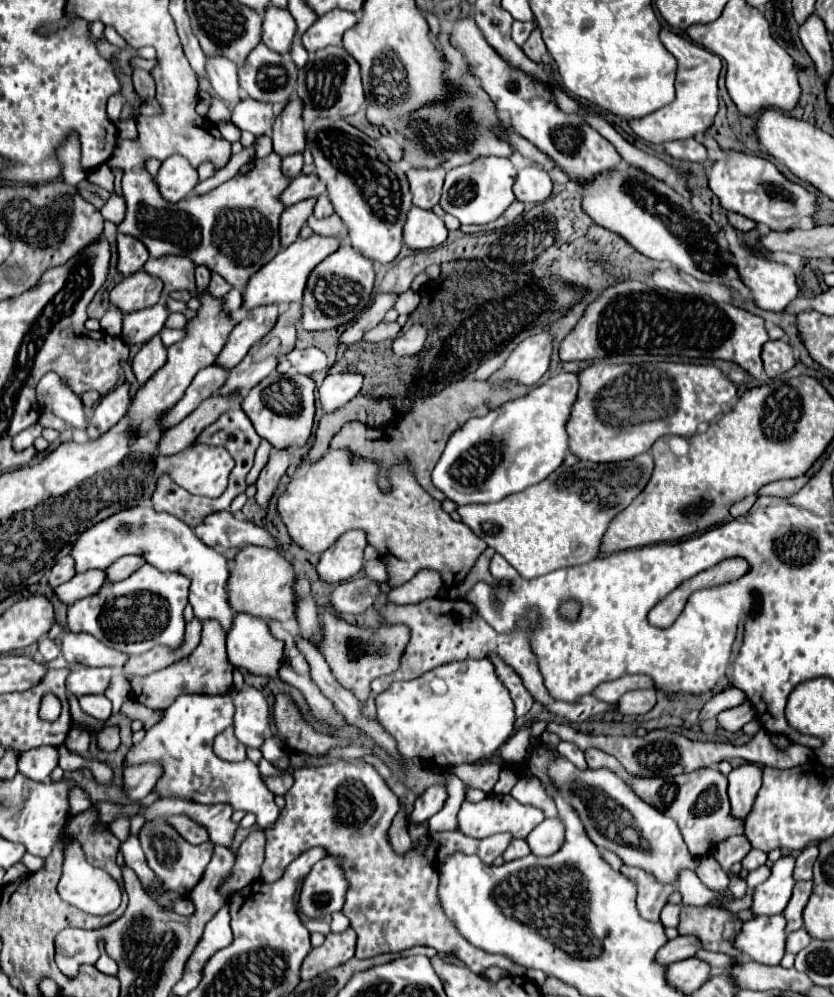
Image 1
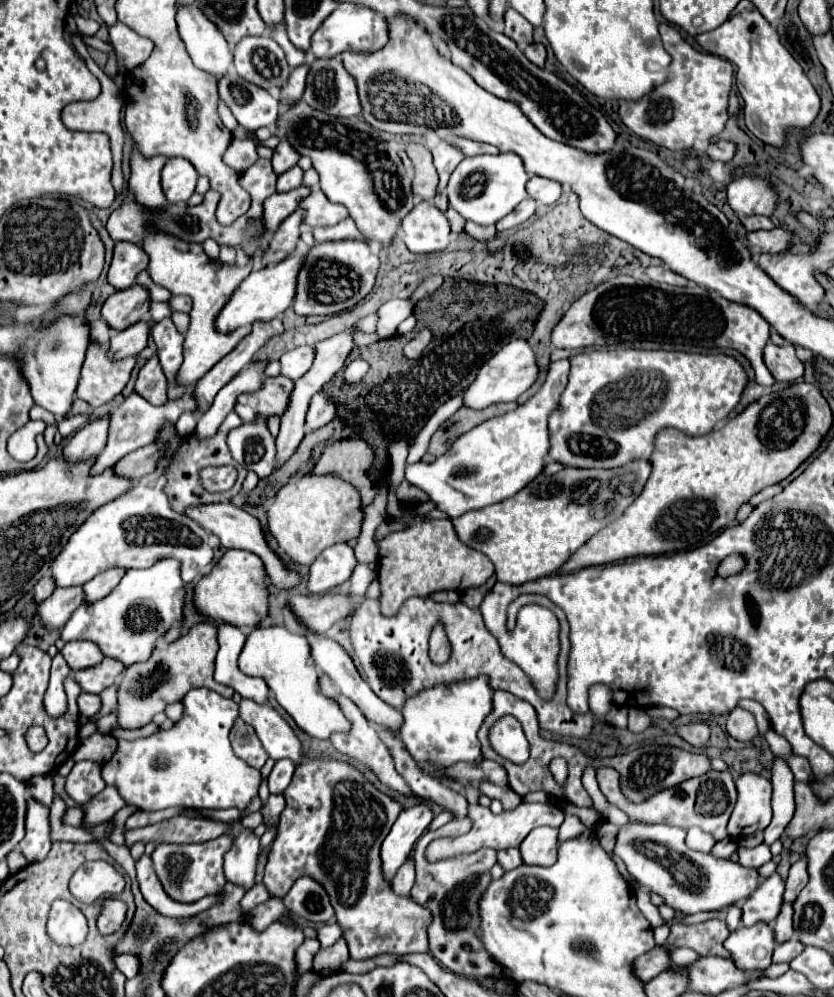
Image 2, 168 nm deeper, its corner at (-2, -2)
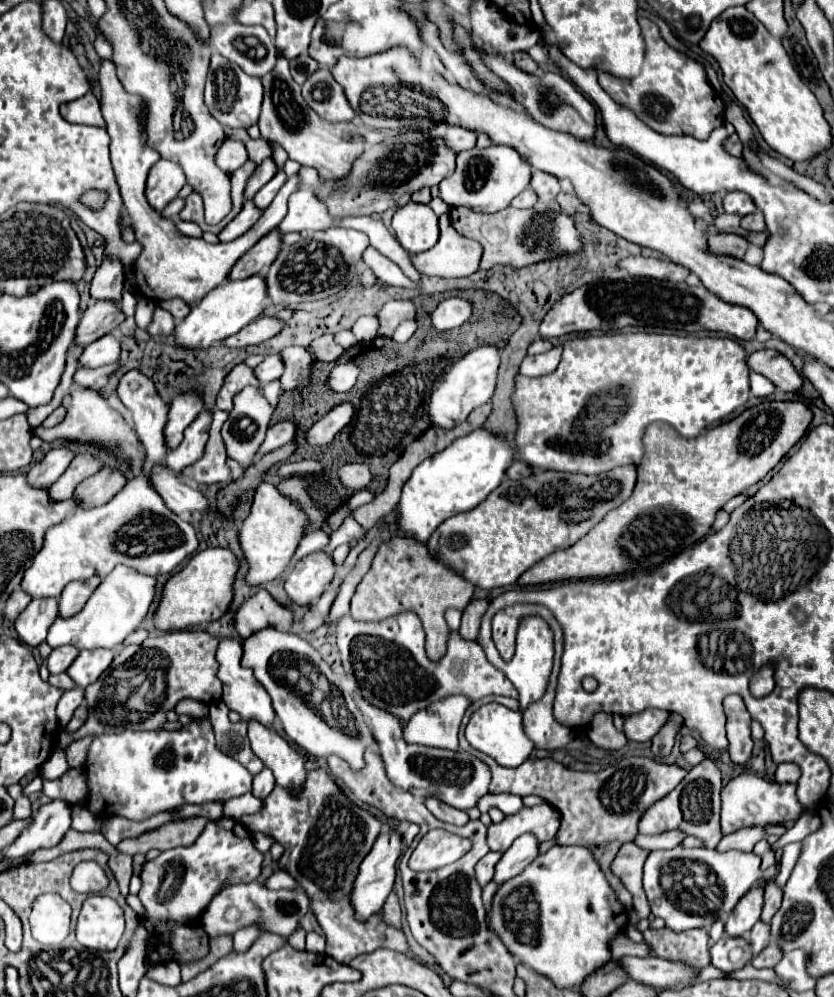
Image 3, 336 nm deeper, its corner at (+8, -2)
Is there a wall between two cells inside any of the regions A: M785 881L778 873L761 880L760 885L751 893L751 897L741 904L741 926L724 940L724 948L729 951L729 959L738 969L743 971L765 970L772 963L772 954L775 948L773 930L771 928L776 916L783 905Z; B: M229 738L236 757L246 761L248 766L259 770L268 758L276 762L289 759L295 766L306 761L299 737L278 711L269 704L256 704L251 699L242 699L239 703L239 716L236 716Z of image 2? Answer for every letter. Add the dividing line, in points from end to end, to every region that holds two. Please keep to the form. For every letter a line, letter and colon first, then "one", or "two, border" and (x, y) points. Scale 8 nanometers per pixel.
A: two, border (742, 925), (749, 926), (761, 921), (771, 925)
B: two, border (238, 716), (253, 728), (255, 735), (269, 757)

